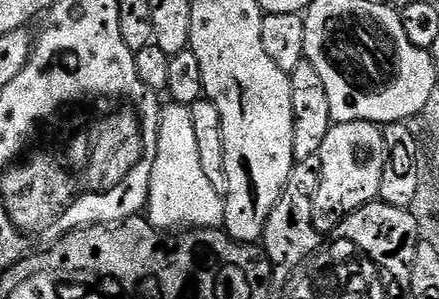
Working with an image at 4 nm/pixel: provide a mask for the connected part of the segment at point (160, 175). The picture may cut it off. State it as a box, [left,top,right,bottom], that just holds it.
[146,103,225,230]

